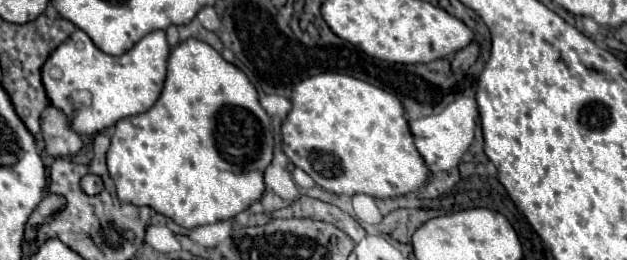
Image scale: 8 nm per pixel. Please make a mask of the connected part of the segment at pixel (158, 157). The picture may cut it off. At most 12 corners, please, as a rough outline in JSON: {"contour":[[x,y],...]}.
{"contour":[[211,45],[107,151],[119,201],[185,229],[265,191],[269,115]]}

